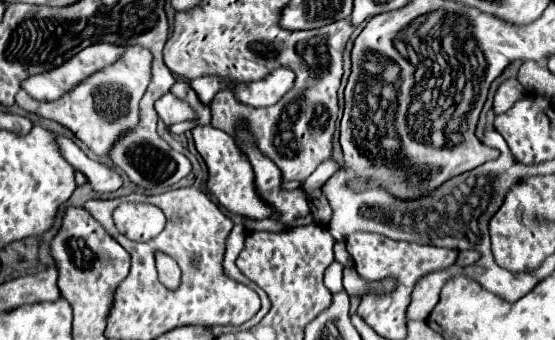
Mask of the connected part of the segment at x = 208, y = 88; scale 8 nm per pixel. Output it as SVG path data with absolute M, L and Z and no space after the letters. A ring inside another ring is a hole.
M200 76L200 78L194 78L190 84L206 104L212 102L212 98L216 96L218 90L228 88L228 82L224 82L224 78L220 78L220 76Z

